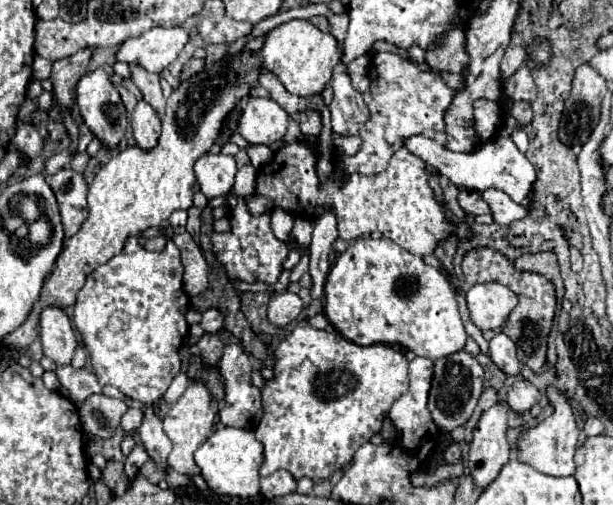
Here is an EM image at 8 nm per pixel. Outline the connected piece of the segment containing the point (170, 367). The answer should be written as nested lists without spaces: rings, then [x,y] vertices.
[[[129,237],[119,255],[87,275],[83,289],[77,293],[73,317],[91,355],[99,383],[113,385],[127,397],[145,405],[139,435],[149,457],[161,467],[167,467],[171,441],[153,407],[181,369],[179,347],[189,331],[185,321],[189,299],[181,281],[183,263],[177,245],[171,239],[159,253],[145,251],[137,237]]]

